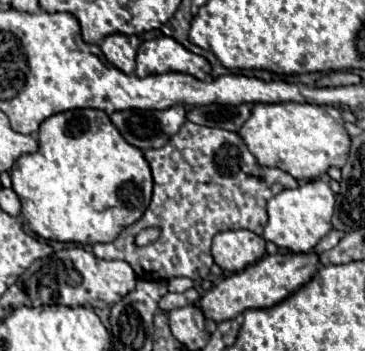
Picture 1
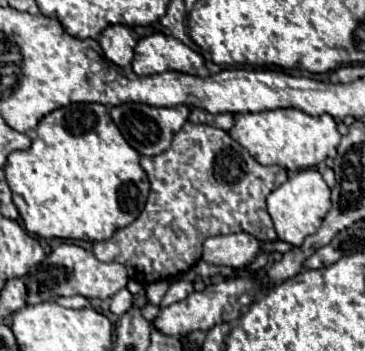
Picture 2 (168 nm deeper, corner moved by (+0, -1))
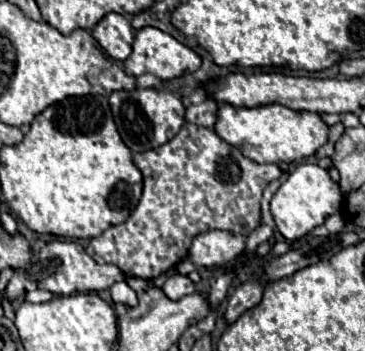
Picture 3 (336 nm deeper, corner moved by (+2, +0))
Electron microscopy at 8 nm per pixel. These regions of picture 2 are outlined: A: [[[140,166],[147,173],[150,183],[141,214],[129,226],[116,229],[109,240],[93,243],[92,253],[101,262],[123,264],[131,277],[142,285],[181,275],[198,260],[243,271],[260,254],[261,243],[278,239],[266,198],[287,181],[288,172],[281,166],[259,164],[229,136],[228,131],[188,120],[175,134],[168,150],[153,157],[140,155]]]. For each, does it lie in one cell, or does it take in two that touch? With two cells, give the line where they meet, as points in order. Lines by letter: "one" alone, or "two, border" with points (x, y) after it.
A: two, border (260, 243), (250, 233), (244, 231), (212, 235), (202, 244), (200, 259)

